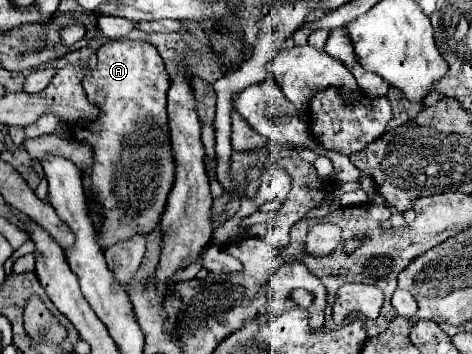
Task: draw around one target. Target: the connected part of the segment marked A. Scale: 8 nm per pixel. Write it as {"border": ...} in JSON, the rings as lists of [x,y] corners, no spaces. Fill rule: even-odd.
{"border":[[[108,40],[96,50],[96,56],[96,70],[82,80],[82,86],[88,100],[102,112],[96,122],[74,124],[72,134],[94,150],[92,174],[84,182],[92,186],[96,202],[104,206],[98,242],[108,248],[136,232],[148,234],[164,212],[174,180],[166,118],[170,78],[160,54],[146,40]]]}

